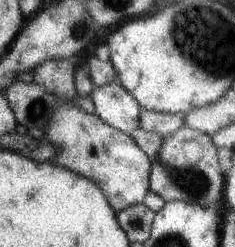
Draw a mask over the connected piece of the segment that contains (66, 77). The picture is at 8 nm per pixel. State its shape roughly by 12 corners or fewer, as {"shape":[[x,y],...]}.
{"shape":[[74,61],[33,81],[58,99],[51,160],[96,183],[120,213],[143,203],[153,165],[131,136],[82,111]]}

